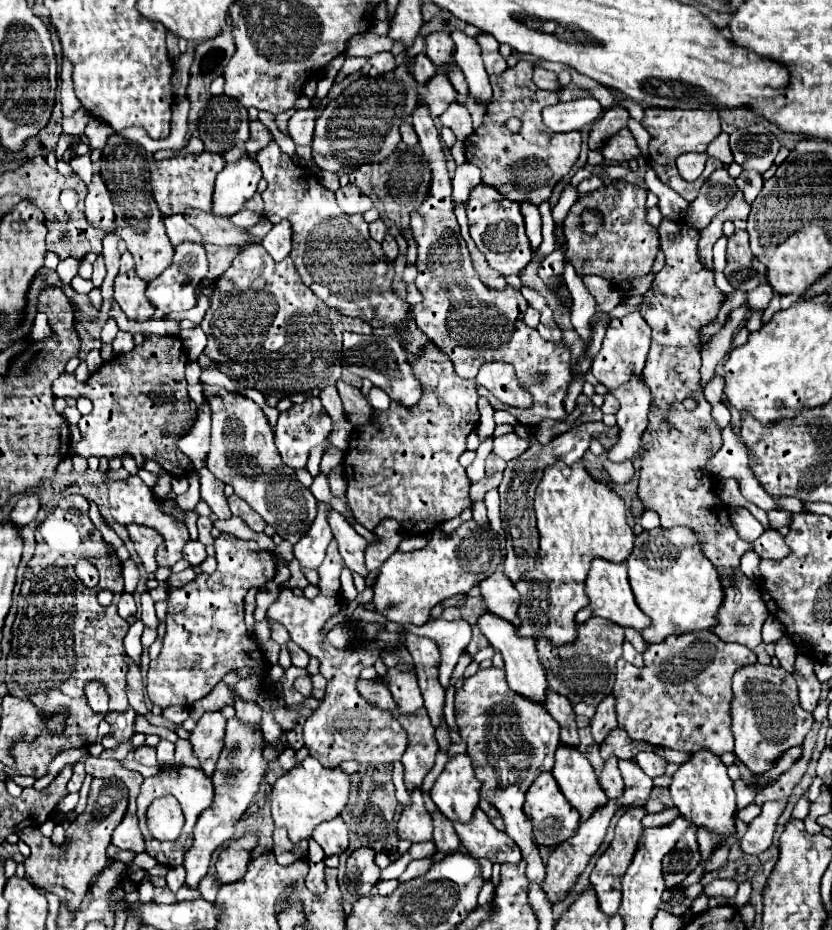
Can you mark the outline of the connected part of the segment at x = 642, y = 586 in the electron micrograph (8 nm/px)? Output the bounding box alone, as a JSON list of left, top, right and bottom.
[628,527,724,643]

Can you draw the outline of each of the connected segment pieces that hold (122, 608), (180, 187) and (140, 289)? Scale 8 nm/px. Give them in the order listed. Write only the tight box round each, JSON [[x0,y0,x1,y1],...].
[[118,593,136,619],[150,151,224,217],[114,271,154,321]]

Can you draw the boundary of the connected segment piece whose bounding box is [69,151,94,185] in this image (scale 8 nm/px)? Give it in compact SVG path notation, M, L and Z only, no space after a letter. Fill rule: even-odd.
M89 151L84 156L75 158L69 163L86 185L89 185L91 177L94 175L90 156L91 152Z

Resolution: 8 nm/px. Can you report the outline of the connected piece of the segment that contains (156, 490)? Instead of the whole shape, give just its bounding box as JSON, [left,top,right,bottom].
[152,471,172,500]

